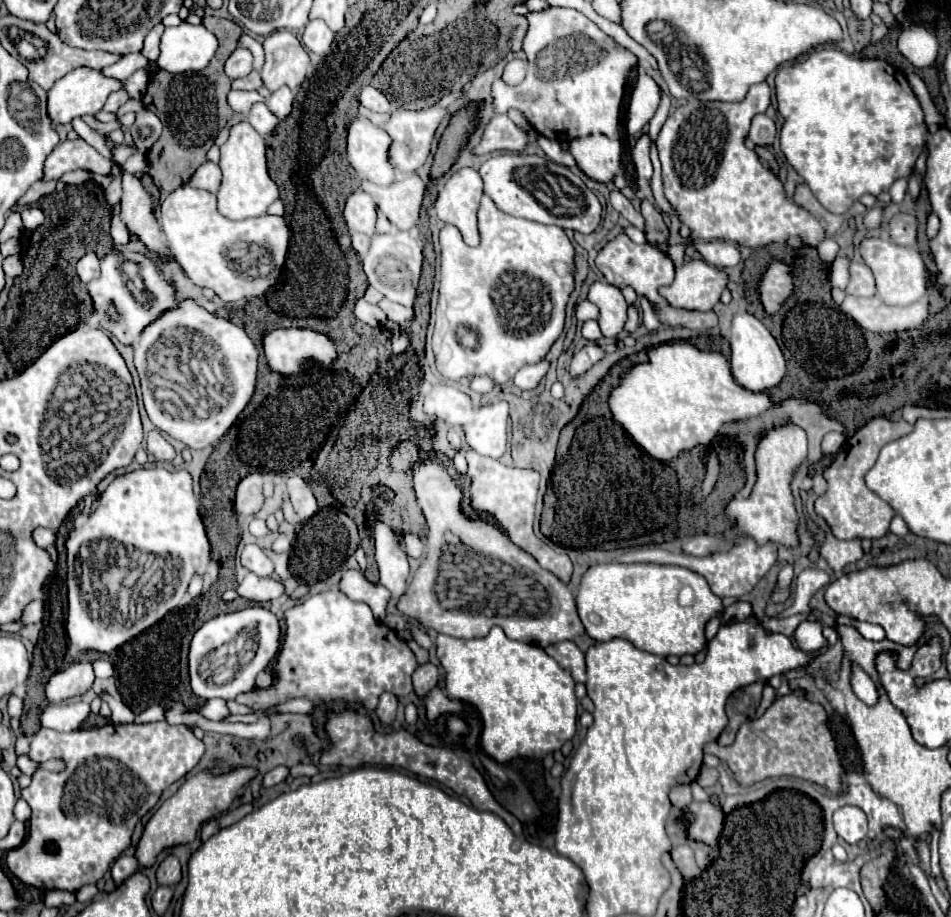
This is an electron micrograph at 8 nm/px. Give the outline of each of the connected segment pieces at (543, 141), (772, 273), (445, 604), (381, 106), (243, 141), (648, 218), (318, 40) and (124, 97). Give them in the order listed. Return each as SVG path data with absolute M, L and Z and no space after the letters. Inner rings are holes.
M540 136L537 142L548 160L571 167L572 169L576 167L573 156L560 148L559 140L549 140L548 138L545 138L545 136Z
M771 262L759 286L759 294L765 310L769 314L775 314L781 308L781 304L789 298L791 290L793 290L791 268L781 262Z
M425 460L413 478L419 506L427 518L429 534L427 534L427 558L419 566L405 594L397 600L397 608L409 620L419 622L423 628L433 628L443 634L451 634L457 638L473 638L485 636L491 626L501 626L505 634L513 640L535 644L545 648L553 642L575 640L585 636L585 628L577 616L573 592L551 572L543 570L537 560L523 552L519 546L511 544L505 532L501 532L489 518L469 518L461 510L461 488L447 474L445 468L435 464L433 460Z
M365 86L363 88L363 92L361 92L361 96L359 96L359 102L365 106L365 108L369 108L369 110L373 110L373 112L387 112L389 110L389 100L377 90L377 88L373 88L373 86Z
M241 122L231 128L229 140L221 146L219 166L223 170L223 182L217 192L217 208L225 218L247 220L263 216L277 200L279 192L275 182L269 178L265 164L265 140L251 128L249 122Z
M647 200L641 204L641 214L645 218L645 238L651 244L667 244L669 242L669 226L663 222L661 212Z
M313 20L303 30L301 44L307 48L307 52L323 56L329 52L331 44L333 44L333 32L327 28L327 24L323 20Z
M121 88L119 92L111 92L111 96L107 98L103 110L105 110L105 112L117 112L127 100L129 100L129 94L127 94L125 88Z

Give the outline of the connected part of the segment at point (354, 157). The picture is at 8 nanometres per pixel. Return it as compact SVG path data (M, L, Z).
M355 118L347 134L349 164L369 182L389 184L393 180L393 166L387 158L389 144L391 138L381 126L371 124L367 118Z

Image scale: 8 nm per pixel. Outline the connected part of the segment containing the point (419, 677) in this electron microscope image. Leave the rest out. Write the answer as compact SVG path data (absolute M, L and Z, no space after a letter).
M425 662L425 664L419 664L415 674L413 674L413 688L415 692L423 698L425 694L429 694L431 688L435 688L439 682L439 668L431 662Z

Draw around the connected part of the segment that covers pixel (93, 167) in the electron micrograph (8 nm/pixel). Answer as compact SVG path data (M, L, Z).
M83 138L61 142L45 160L43 180L57 180L71 170L89 170L101 176L109 176L113 162L103 158Z

